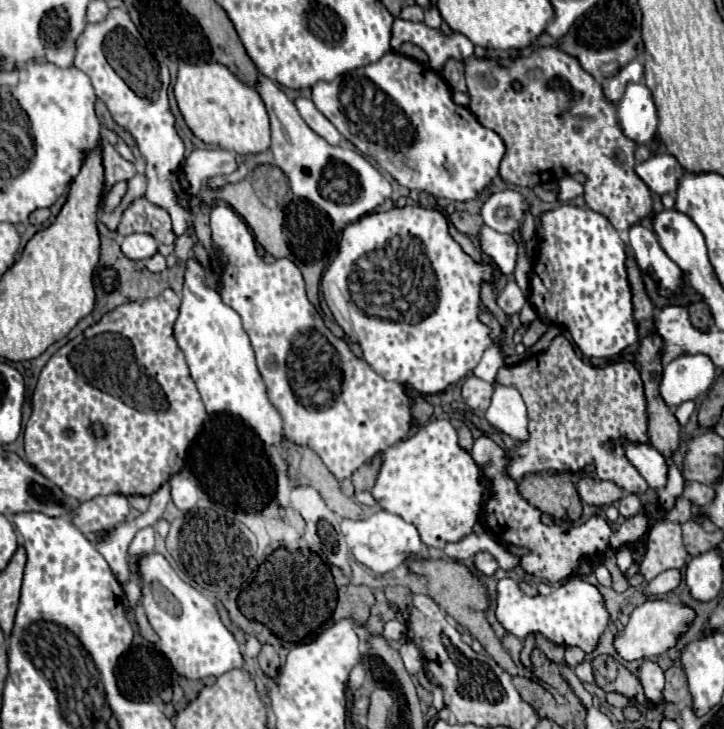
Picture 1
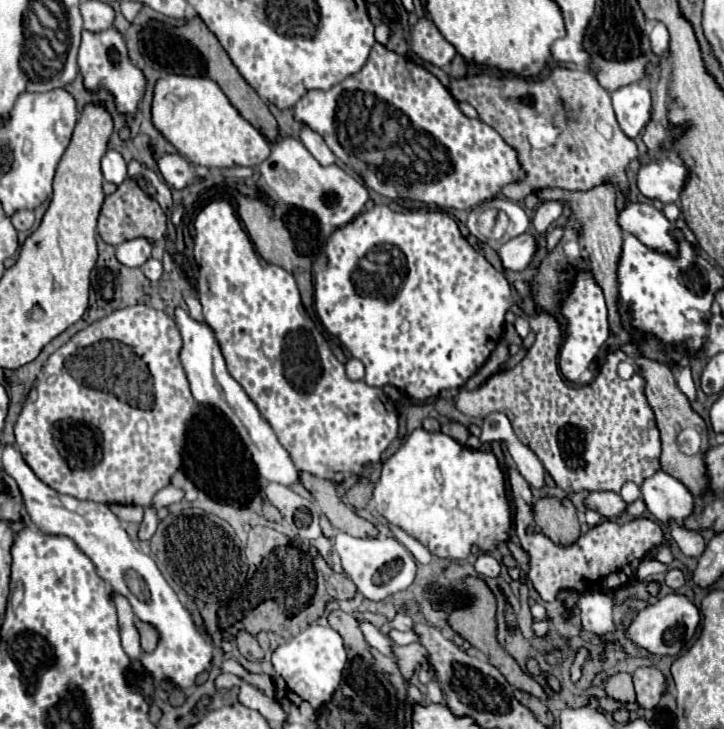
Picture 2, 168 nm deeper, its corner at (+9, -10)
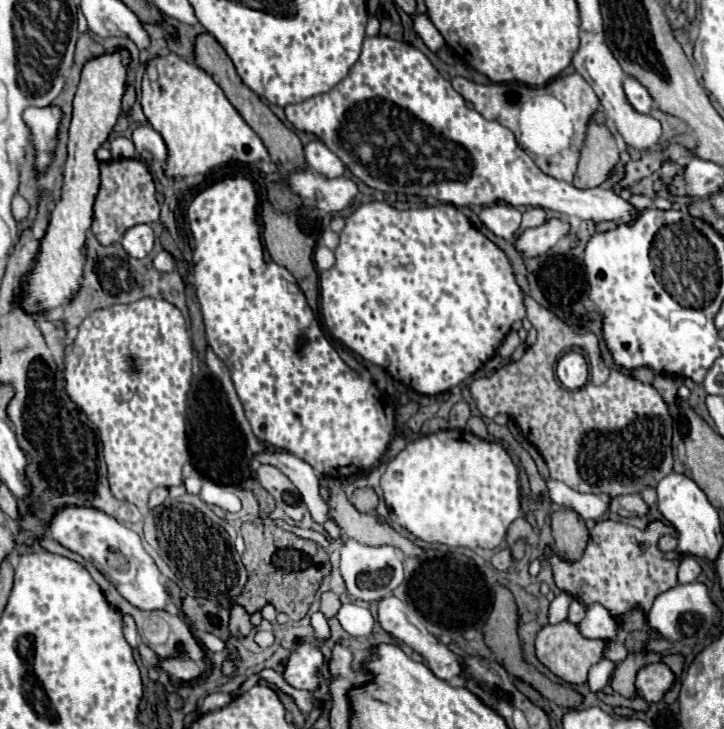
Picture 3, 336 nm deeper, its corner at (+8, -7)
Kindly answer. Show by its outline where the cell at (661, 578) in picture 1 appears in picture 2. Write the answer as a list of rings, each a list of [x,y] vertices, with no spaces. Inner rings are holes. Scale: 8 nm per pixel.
[[[673,568],[673,570],[669,570],[667,572],[667,586],[669,588],[673,588],[673,590],[677,590],[677,588],[681,588],[683,584],[685,584],[685,574],[683,574],[683,570],[679,570],[679,568]]]

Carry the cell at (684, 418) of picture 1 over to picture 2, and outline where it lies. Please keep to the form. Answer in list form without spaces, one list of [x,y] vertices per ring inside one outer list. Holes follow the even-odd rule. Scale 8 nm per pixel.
[[[686,366],[680,369],[677,385],[679,389],[687,396],[690,402],[694,401],[696,398],[696,387],[692,378],[691,369]]]

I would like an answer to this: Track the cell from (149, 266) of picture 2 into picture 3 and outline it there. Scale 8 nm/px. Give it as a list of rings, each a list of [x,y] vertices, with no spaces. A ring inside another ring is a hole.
[[[160,251],[156,257],[154,257],[154,269],[164,273],[164,271],[172,271],[174,269],[174,259],[170,253],[166,251]]]

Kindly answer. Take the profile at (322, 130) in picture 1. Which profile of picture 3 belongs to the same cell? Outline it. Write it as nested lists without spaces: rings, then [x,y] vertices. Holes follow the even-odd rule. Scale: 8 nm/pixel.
[[[320,139],[310,141],[304,147],[304,155],[306,155],[306,163],[314,171],[320,171],[322,175],[336,177],[336,175],[342,175],[344,173],[344,163]]]

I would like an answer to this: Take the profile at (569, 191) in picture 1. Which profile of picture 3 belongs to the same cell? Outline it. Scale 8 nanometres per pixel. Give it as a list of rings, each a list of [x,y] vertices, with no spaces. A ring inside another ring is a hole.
[[[528,207],[522,215],[522,229],[540,227],[546,221],[546,213],[542,207]]]

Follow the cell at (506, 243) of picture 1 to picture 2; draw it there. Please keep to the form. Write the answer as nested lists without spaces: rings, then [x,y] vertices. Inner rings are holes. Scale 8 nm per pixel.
[[[525,232],[525,234],[519,234],[513,240],[505,242],[499,248],[499,256],[507,270],[525,270],[533,262],[537,250],[539,250],[539,246],[537,246],[535,236]]]

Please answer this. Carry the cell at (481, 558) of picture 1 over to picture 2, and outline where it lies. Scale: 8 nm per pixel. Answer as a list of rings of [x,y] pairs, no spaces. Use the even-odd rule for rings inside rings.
[[[481,554],[481,556],[477,556],[477,560],[475,560],[475,570],[477,570],[481,576],[497,578],[497,576],[499,576],[499,570],[501,570],[501,564],[499,564],[491,554]]]

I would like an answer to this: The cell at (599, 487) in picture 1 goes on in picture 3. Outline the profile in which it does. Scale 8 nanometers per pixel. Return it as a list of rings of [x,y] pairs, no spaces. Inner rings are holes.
[[[618,495],[610,499],[610,511],[620,517],[642,517],[648,513],[648,505],[640,495]]]

